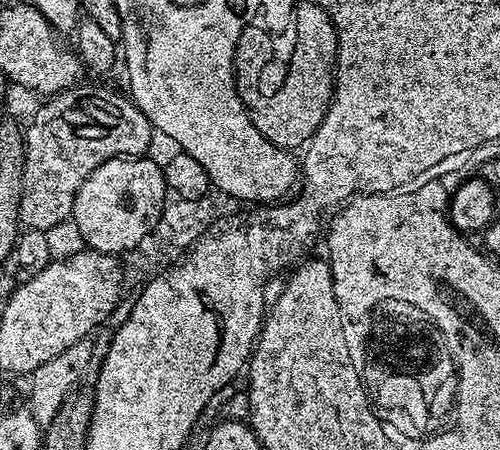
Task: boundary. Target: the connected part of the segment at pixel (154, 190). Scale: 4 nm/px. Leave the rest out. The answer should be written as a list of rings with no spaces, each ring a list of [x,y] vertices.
[[[149,156],[136,158],[116,158],[99,164],[87,180],[77,189],[72,225],[77,225],[86,247],[104,254],[122,256],[130,250],[136,251],[139,240],[155,228],[167,201],[165,171]]]

